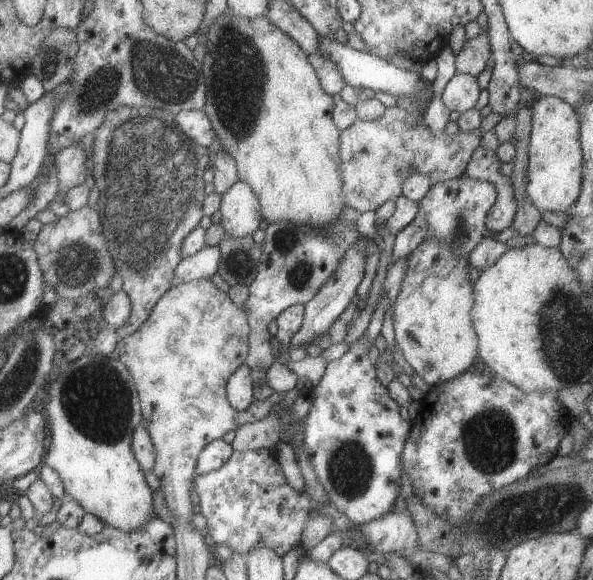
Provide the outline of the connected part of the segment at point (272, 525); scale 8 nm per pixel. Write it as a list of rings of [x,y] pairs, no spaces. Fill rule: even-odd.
[[[266,449],[253,450],[247,452],[235,451],[223,466],[209,473],[197,473],[193,480],[193,490],[199,497],[199,511],[205,518],[205,534],[210,545],[225,544],[230,550],[247,553],[253,546],[265,546],[269,550],[275,550],[277,556],[283,556],[295,547],[300,547],[301,532],[305,528],[305,522],[311,512],[317,512],[321,516],[327,516],[331,520],[331,532],[347,532],[349,547],[356,549],[357,536],[363,538],[363,534],[357,534],[353,523],[345,514],[340,514],[333,505],[319,504],[313,498],[309,498],[305,492],[295,492],[283,476],[281,466],[278,464],[277,456],[274,452]]]

